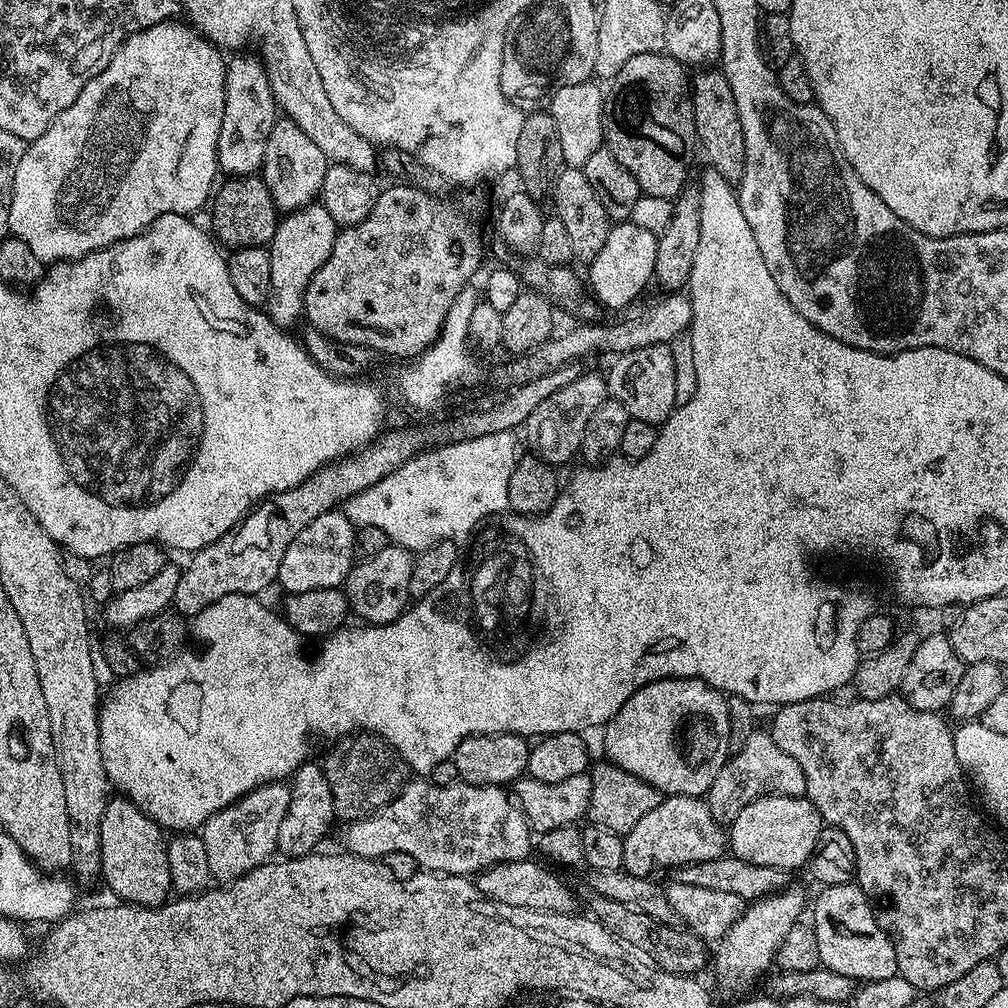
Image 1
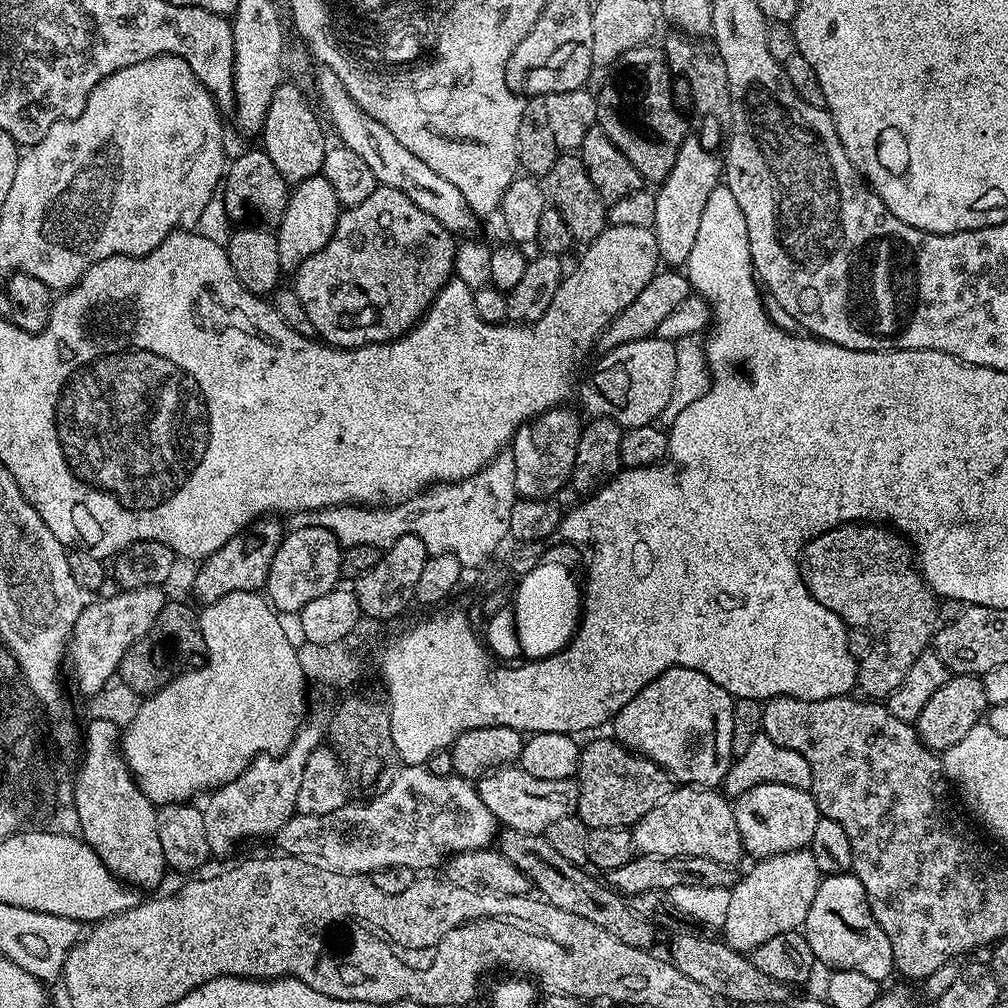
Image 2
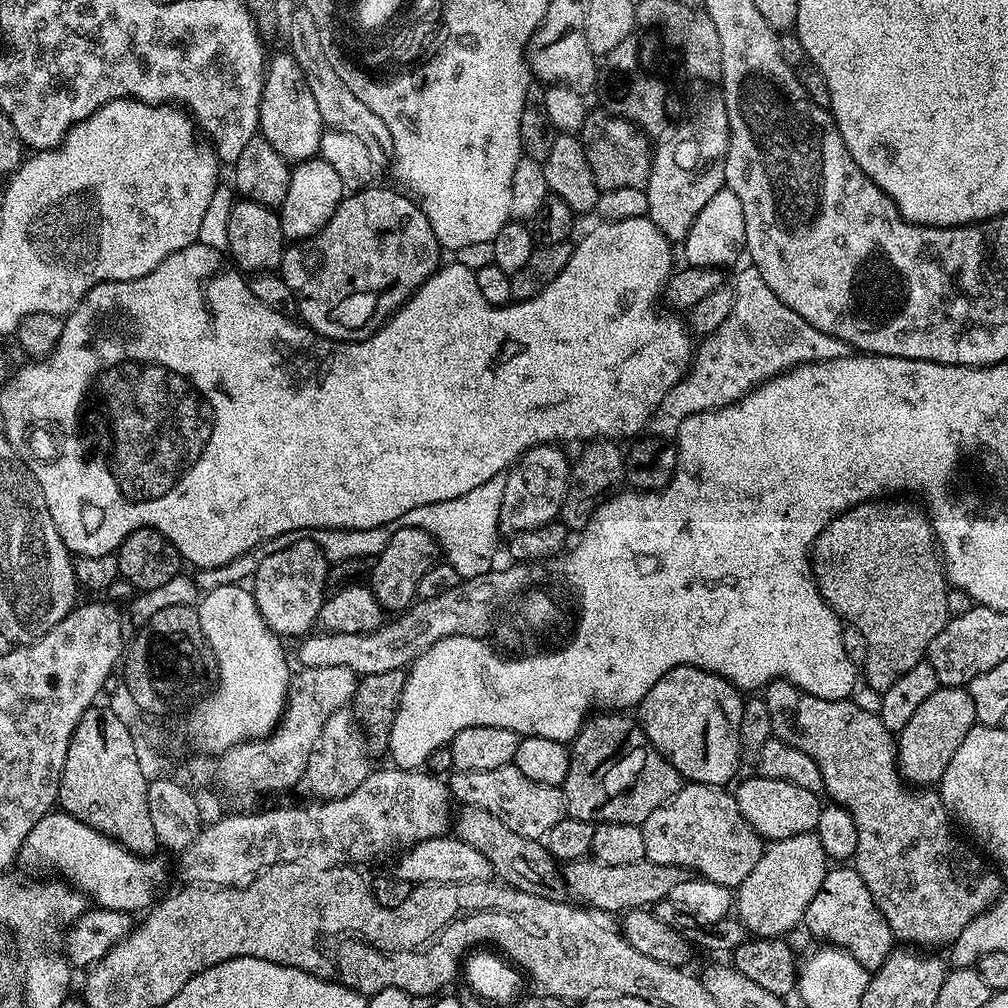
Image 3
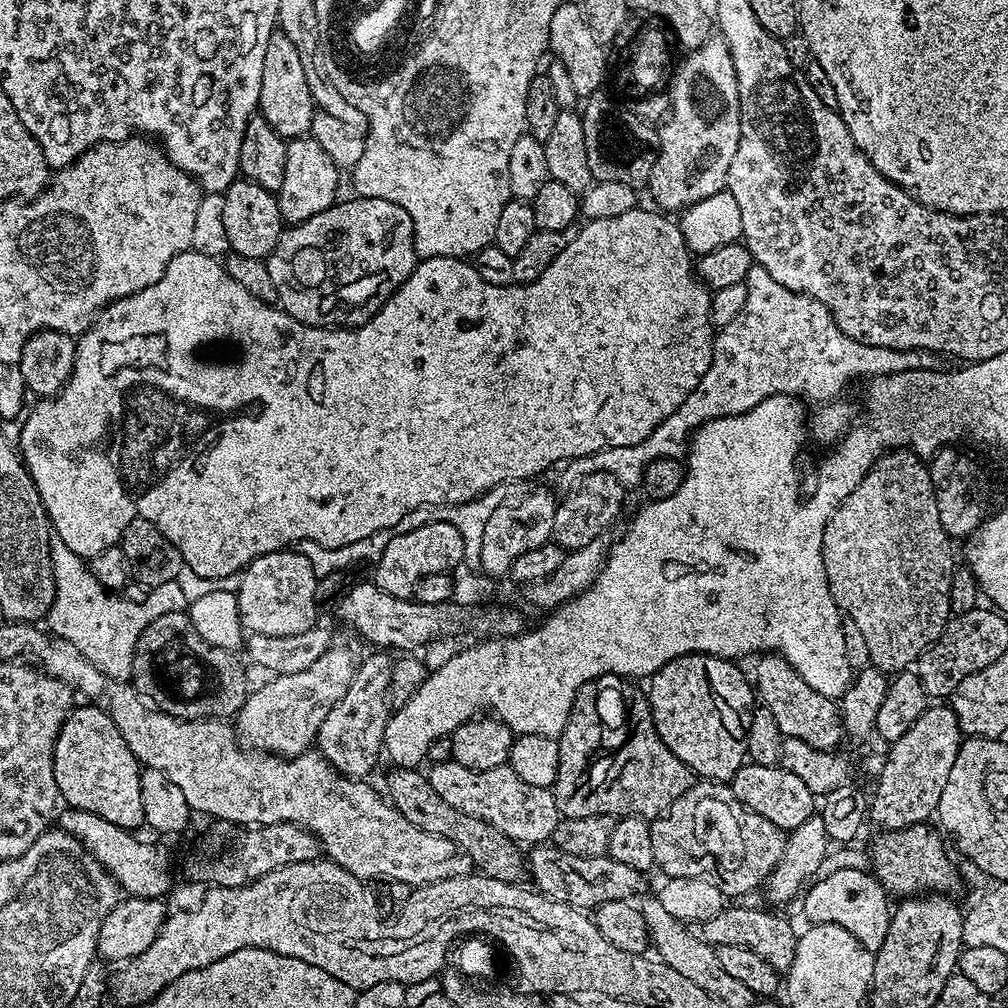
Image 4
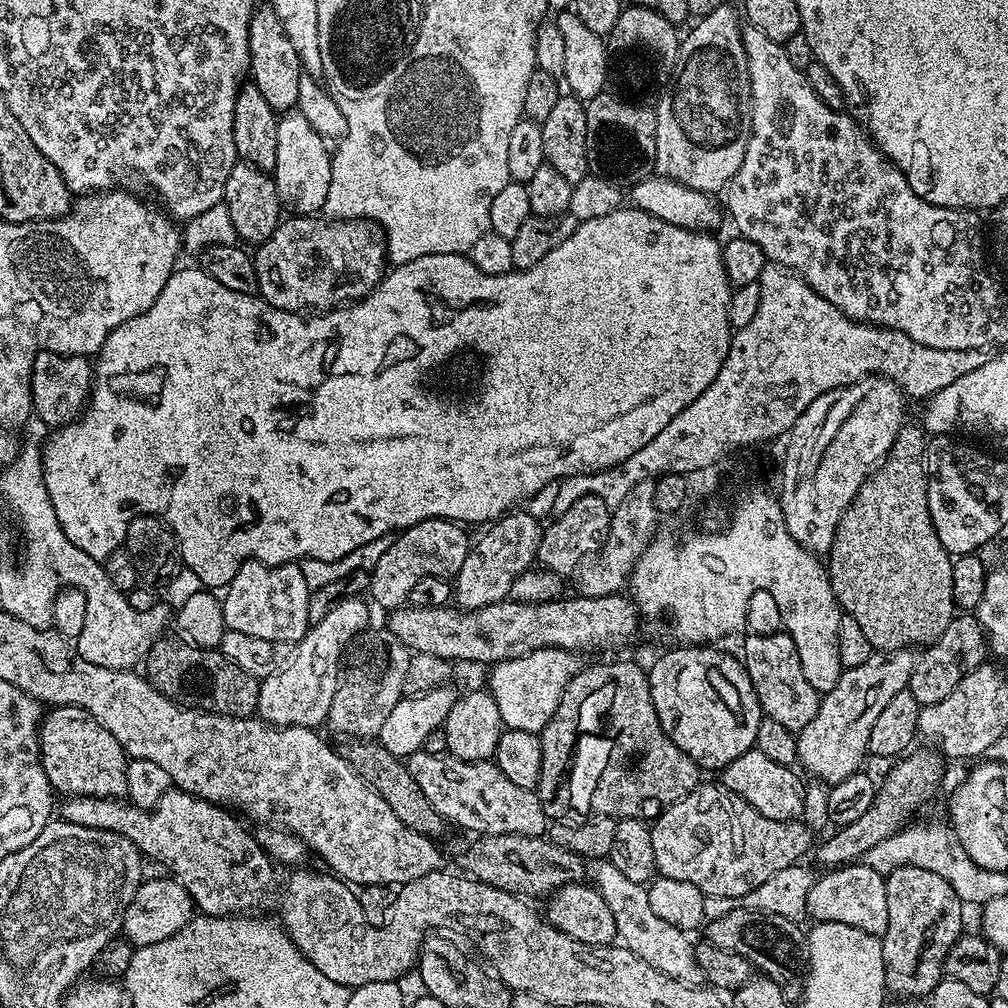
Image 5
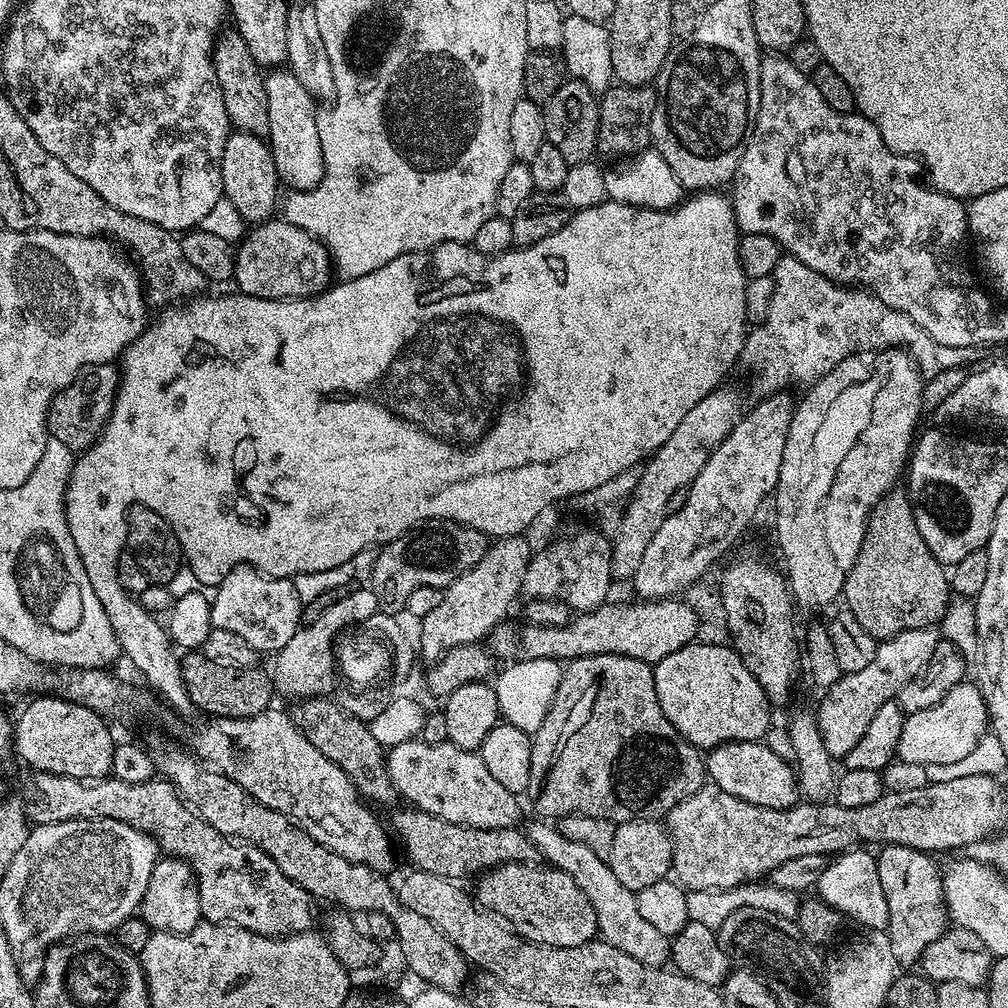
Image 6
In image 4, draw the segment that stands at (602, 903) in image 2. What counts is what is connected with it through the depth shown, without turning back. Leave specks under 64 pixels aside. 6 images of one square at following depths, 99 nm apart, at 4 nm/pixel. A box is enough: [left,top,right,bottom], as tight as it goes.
[388,767,526,884]

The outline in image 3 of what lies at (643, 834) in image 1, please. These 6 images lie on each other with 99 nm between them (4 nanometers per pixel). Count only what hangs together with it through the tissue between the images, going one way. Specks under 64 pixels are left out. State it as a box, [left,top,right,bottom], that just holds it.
[642,783,766,890]

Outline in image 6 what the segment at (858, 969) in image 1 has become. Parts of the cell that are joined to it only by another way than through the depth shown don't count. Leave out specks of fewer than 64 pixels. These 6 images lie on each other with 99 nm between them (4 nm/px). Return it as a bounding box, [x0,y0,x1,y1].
[815,850,888,930]

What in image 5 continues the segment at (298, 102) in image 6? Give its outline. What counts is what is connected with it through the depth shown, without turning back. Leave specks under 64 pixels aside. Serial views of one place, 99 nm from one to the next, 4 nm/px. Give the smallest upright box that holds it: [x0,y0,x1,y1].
[274,110,332,216]

